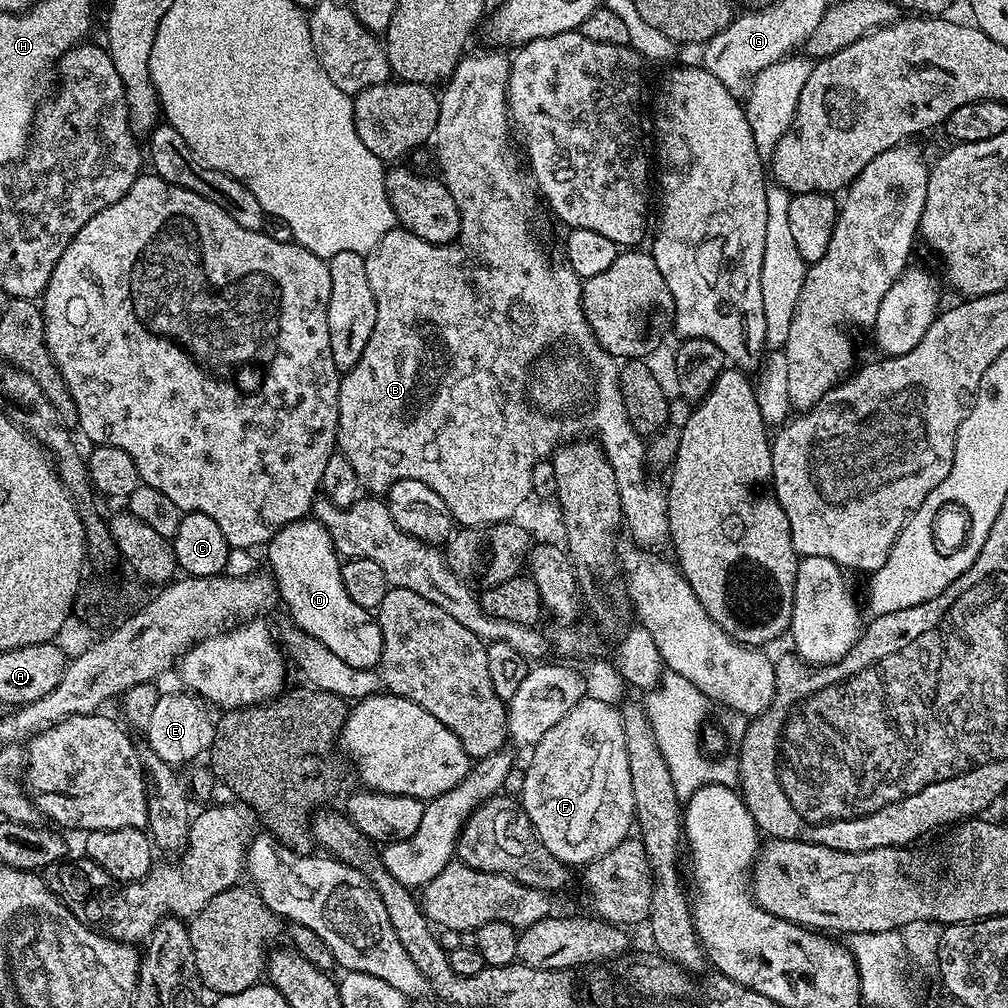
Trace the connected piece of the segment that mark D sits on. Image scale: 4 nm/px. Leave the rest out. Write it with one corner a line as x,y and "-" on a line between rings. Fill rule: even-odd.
310,516
295,520
276,531
264,551
277,595
284,602
293,625
318,639
349,666
375,669
382,652
381,626
369,609
359,606
346,592
342,583
342,560
328,528

